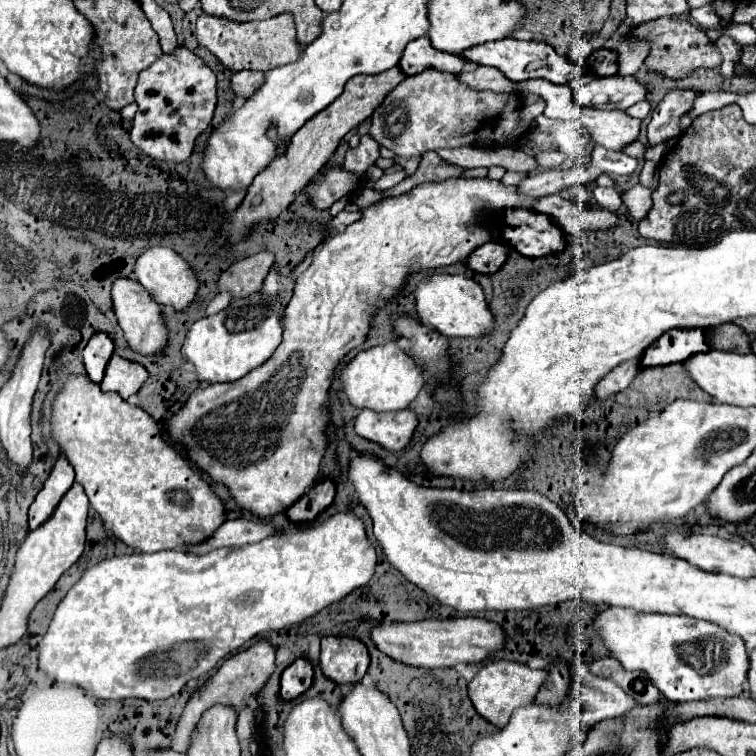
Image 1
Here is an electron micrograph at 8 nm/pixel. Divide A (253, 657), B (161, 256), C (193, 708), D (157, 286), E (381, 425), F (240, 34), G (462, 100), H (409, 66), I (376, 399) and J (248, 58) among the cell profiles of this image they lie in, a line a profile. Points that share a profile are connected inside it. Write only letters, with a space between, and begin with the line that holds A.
A C
B D
E
F J
G
H
I

